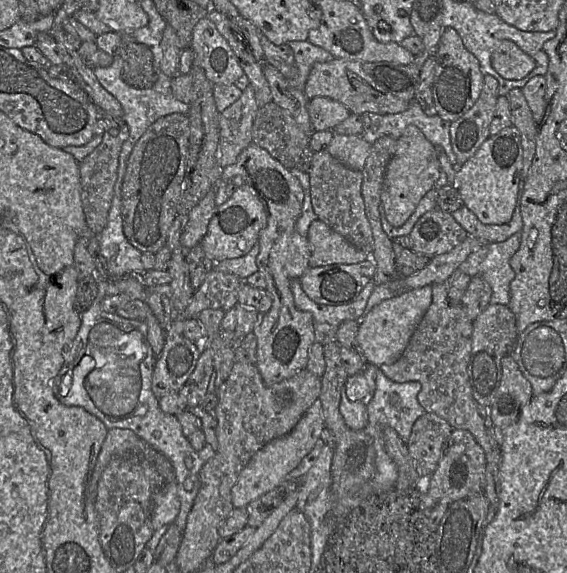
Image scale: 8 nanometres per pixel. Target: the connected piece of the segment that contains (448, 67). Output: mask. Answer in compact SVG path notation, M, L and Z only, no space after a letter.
M444 28L436 48L436 65L432 83L433 101L437 115L453 122L463 116L478 99L483 87L483 74L478 60L465 48L453 28Z

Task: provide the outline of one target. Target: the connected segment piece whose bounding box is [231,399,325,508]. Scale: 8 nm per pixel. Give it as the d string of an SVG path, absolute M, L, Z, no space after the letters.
M317 399L288 434L266 444L252 457L241 471L235 485L231 489L233 506L235 508L246 507L250 502L284 482L287 475L294 470L303 458L314 448L324 428L322 403Z

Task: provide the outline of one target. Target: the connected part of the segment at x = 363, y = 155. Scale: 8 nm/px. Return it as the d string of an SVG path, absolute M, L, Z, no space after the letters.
M334 133L328 153L345 166L361 171L371 151L371 144L362 136Z

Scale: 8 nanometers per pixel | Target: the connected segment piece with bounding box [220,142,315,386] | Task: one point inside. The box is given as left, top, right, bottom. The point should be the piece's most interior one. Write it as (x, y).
(285, 334)

